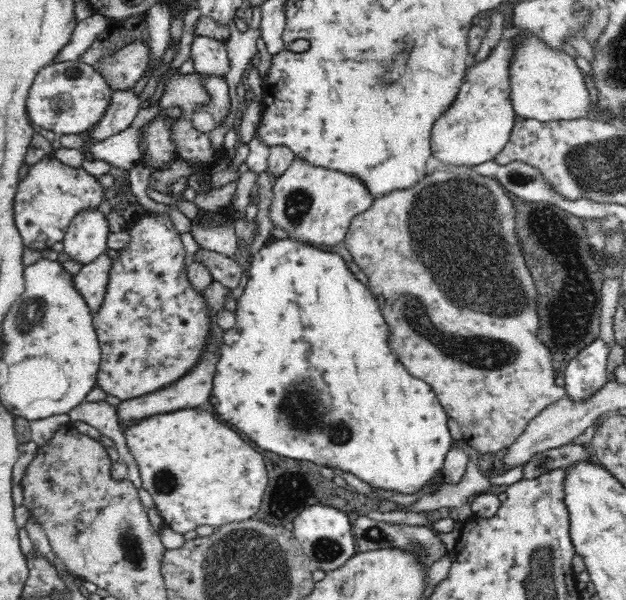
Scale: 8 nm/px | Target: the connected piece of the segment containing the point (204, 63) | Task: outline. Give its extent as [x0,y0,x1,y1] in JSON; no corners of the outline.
[190,36,228,76]

